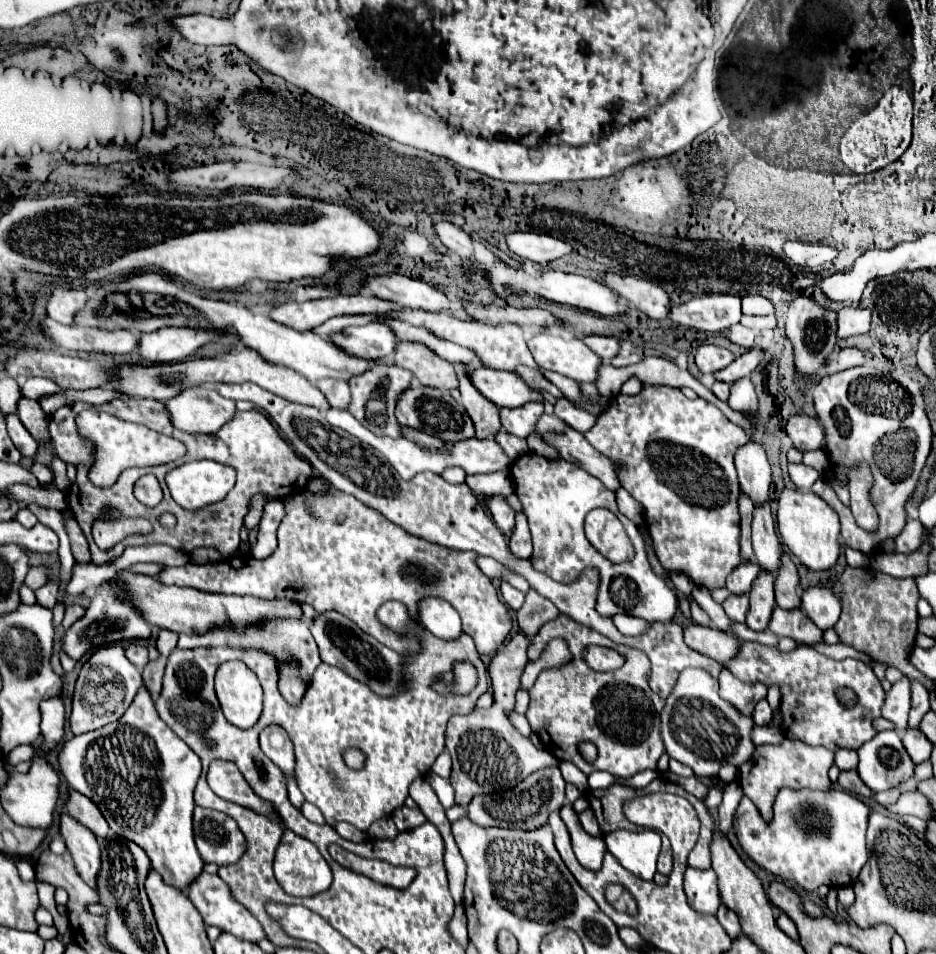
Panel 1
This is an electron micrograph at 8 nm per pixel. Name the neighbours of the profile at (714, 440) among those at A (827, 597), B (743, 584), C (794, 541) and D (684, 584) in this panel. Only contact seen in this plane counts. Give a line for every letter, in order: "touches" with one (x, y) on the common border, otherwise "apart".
A: apart
B: touches (730, 571)
C: apart
D: touches (684, 574)

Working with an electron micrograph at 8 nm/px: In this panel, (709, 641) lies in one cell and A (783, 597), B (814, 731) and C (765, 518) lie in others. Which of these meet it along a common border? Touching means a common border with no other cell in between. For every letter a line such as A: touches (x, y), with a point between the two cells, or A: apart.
A: apart
B: touches (736, 654)
C: apart

